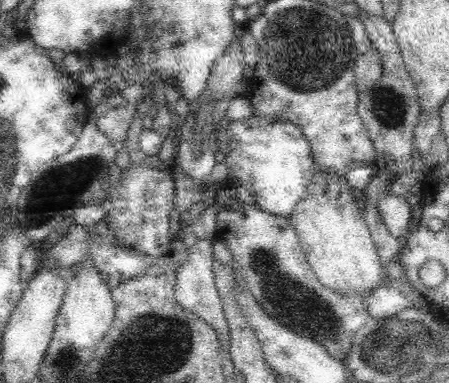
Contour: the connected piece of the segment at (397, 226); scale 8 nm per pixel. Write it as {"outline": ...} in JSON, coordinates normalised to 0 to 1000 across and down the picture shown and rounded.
{"outline":[[[860,504],[844,527],[842,554],[860,595],[873,616],[900,627],[913,585],[913,533],[904,512],[882,512]]]}

